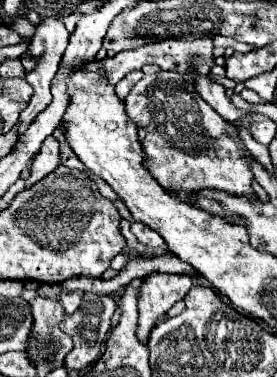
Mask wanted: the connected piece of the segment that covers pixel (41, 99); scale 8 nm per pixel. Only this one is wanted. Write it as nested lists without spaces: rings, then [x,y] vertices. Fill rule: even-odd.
[[[46,17],[42,21],[42,25],[38,25],[38,29],[36,29],[36,33],[34,33],[30,45],[28,45],[28,53],[36,61],[36,69],[32,69],[32,73],[26,75],[26,81],[34,89],[34,95],[32,95],[28,107],[20,113],[20,129],[18,129],[18,135],[22,135],[26,131],[26,127],[34,121],[34,117],[48,105],[48,101],[50,101],[50,81],[56,75],[56,71],[58,71],[60,57],[62,57],[62,53],[64,53],[64,49],[68,45],[68,37],[70,37],[70,33],[66,31],[66,27],[58,19],[54,19],[54,17]]]

